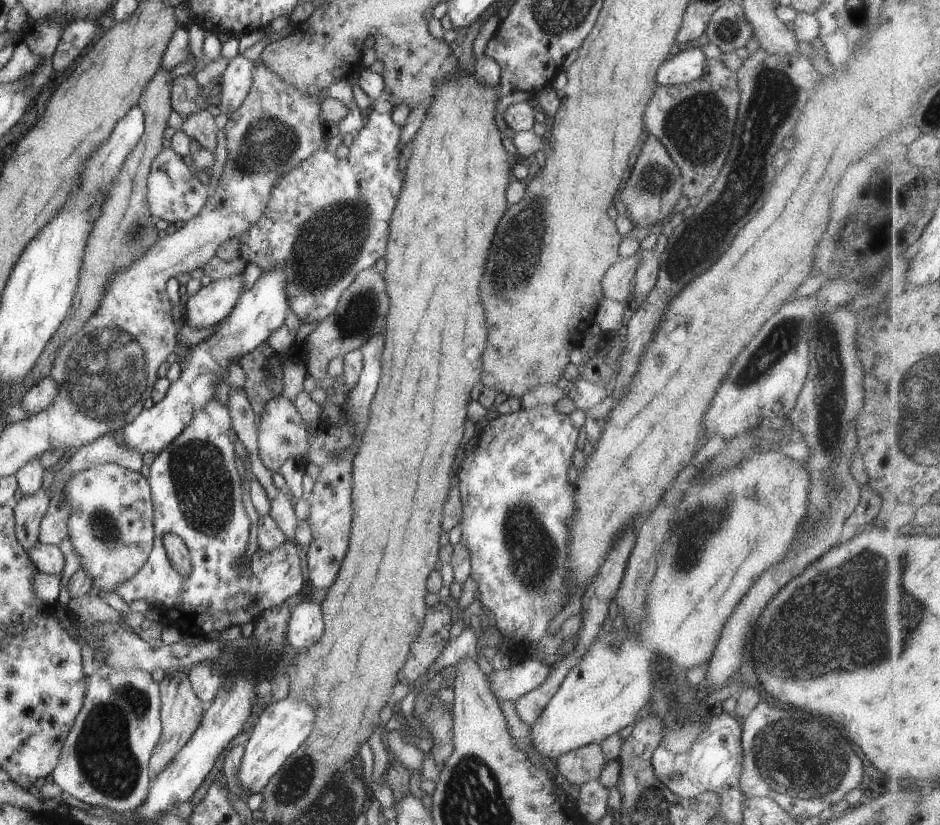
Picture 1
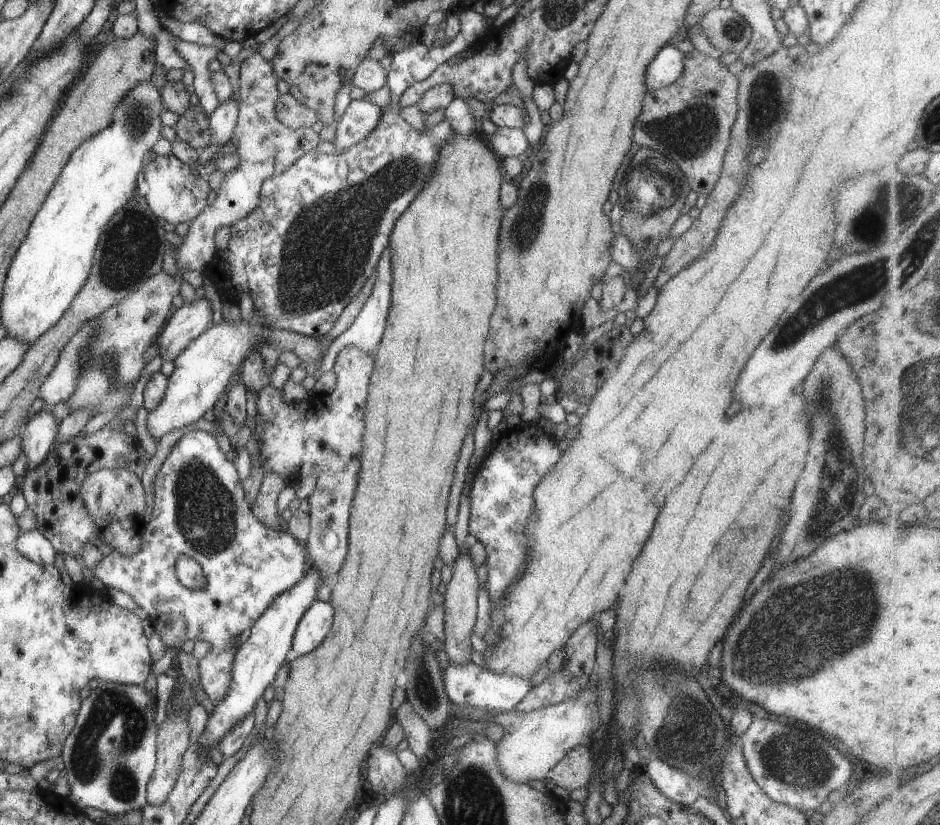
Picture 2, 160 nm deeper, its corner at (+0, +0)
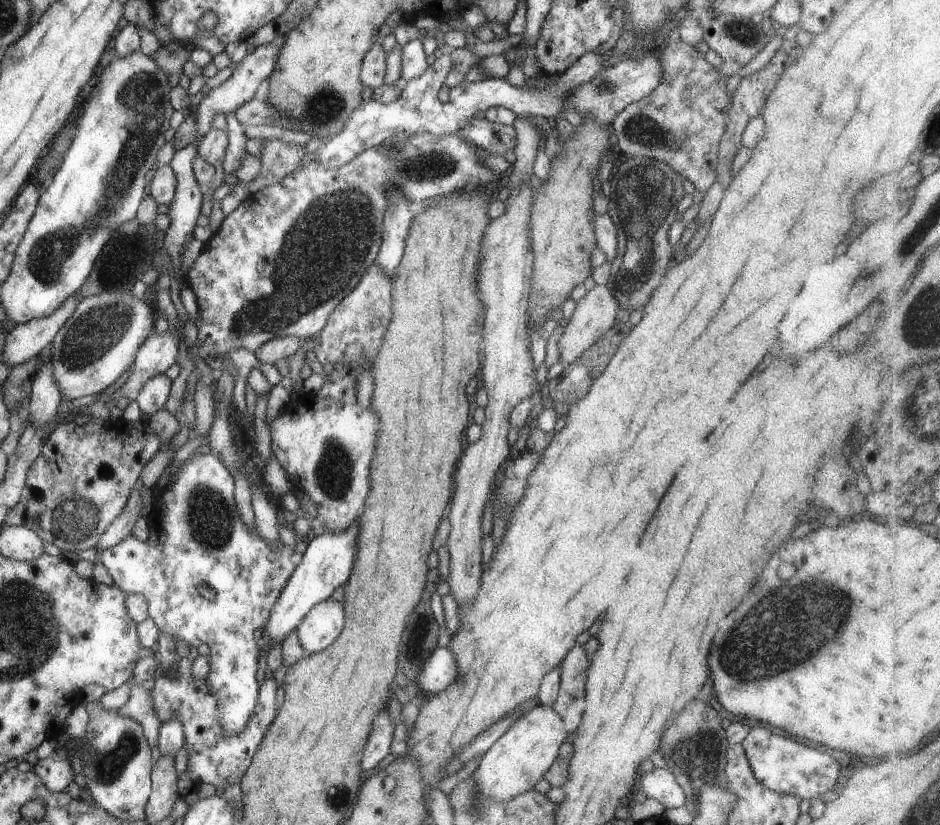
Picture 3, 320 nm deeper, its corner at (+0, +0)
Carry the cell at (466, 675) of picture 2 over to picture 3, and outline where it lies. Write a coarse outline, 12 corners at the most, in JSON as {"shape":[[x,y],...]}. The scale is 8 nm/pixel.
{"shape":[[433,647],[421,672],[408,676],[418,690],[437,692],[457,678],[454,654]]}

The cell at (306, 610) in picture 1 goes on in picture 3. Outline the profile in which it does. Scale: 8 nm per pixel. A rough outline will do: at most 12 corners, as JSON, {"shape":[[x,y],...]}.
{"shape":[[327,597],[296,626],[305,654],[327,648],[343,628],[343,606]]}

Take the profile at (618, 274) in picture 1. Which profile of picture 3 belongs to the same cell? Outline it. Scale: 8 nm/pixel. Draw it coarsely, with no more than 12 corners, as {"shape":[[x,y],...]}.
{"shape":[[609,288],[577,300],[557,340],[562,365],[577,360],[619,316]]}

